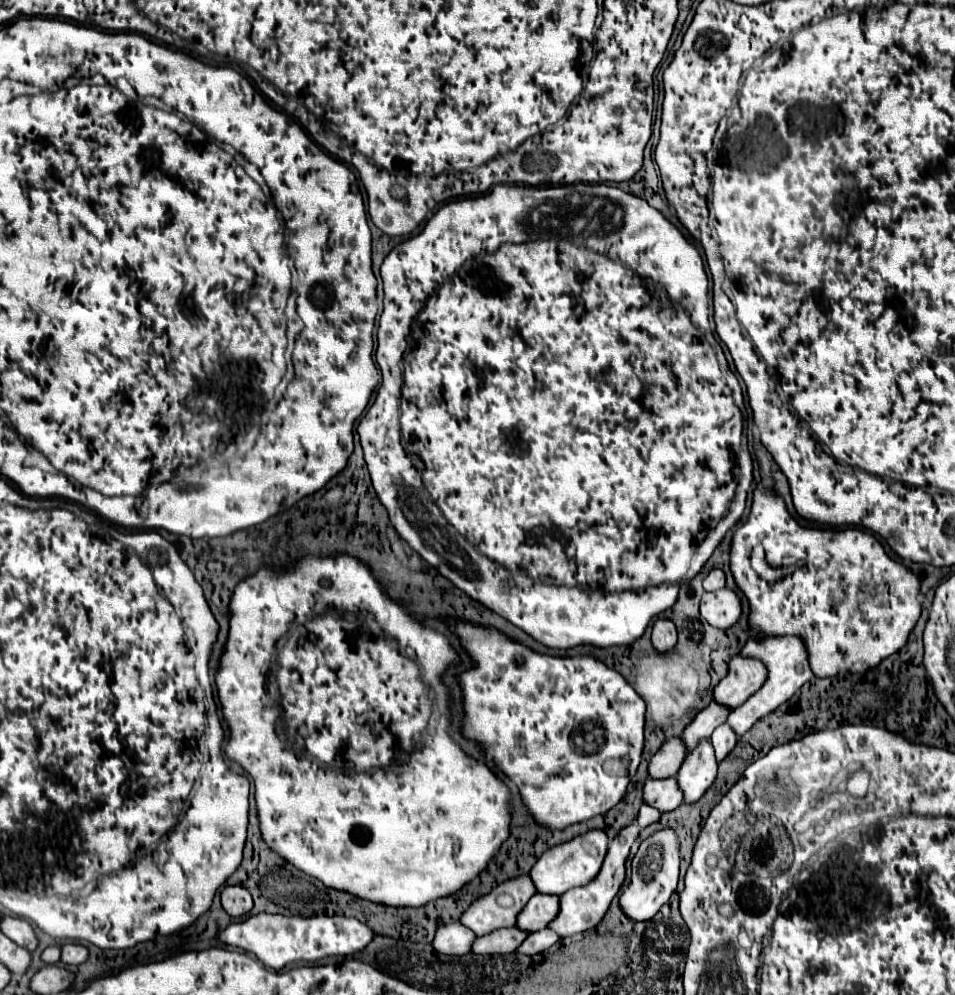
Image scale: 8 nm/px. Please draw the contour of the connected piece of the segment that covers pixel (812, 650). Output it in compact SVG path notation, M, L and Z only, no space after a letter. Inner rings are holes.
M754 492L754 502L748 520L734 532L730 566L736 584L746 594L750 602L750 626L754 634L766 636L782 636L796 634L806 642L810 654L810 668L816 676L838 676L838 674L854 674L866 672L884 660L886 656L898 652L906 640L910 630L914 628L920 616L918 602L918 576L914 576L908 568L894 562L882 548L882 544L868 532L858 528L846 530L820 530L820 528L804 528L800 526L786 510L784 500L774 496L772 492ZM762 544L766 550L766 560L770 564L796 566L796 570L776 582L762 580L750 566L750 552L754 546Z

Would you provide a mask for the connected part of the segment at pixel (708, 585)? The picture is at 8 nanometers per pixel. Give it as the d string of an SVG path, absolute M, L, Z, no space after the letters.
M720 568L710 570L710 574L704 578L704 590L720 590L726 586L726 574Z

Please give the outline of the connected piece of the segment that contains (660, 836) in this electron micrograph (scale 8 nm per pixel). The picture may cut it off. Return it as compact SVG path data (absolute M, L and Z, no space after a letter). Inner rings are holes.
M670 826L660 828L650 838L642 840L634 860L632 860L632 880L620 896L620 906L624 914L632 920L650 920L662 904L668 902L672 892L678 886L678 868L680 868L680 842L676 830Z

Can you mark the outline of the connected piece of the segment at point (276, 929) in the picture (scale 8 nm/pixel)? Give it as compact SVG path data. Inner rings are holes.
M256 914L244 922L230 924L220 940L256 954L272 970L282 970L288 964L316 962L326 956L348 956L364 950L374 938L374 932L356 918L348 916L282 916L282 914Z

